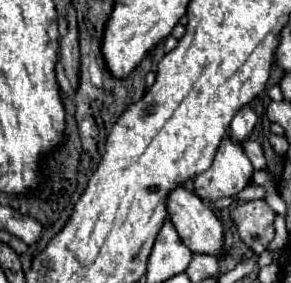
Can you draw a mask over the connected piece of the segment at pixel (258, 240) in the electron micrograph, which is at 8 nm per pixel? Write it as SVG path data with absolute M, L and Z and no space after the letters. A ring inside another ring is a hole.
M253 199L239 203L233 211L231 217L237 225L237 231L247 247L253 249L253 253L261 255L269 243L275 237L275 211L267 205L263 199Z

